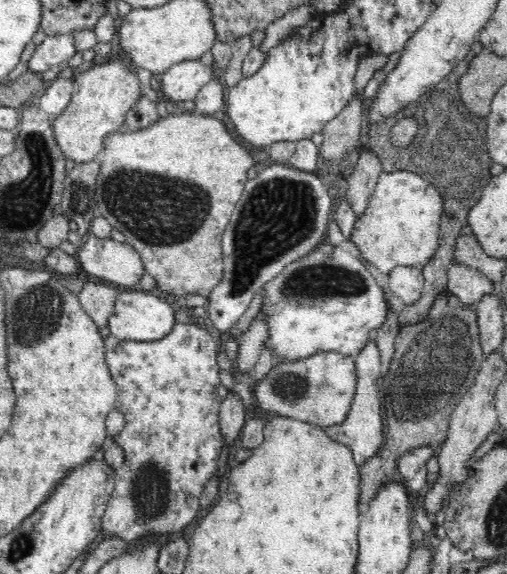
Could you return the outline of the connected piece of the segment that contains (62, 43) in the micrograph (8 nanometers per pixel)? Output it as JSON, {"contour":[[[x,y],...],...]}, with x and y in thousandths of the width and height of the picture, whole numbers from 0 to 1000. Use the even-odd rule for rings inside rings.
{"contour":[[[136,59],[91,63],[87,71],[73,78],[55,111],[47,117],[73,127],[95,120],[114,120],[118,110],[136,106],[150,91],[152,85]]]}

